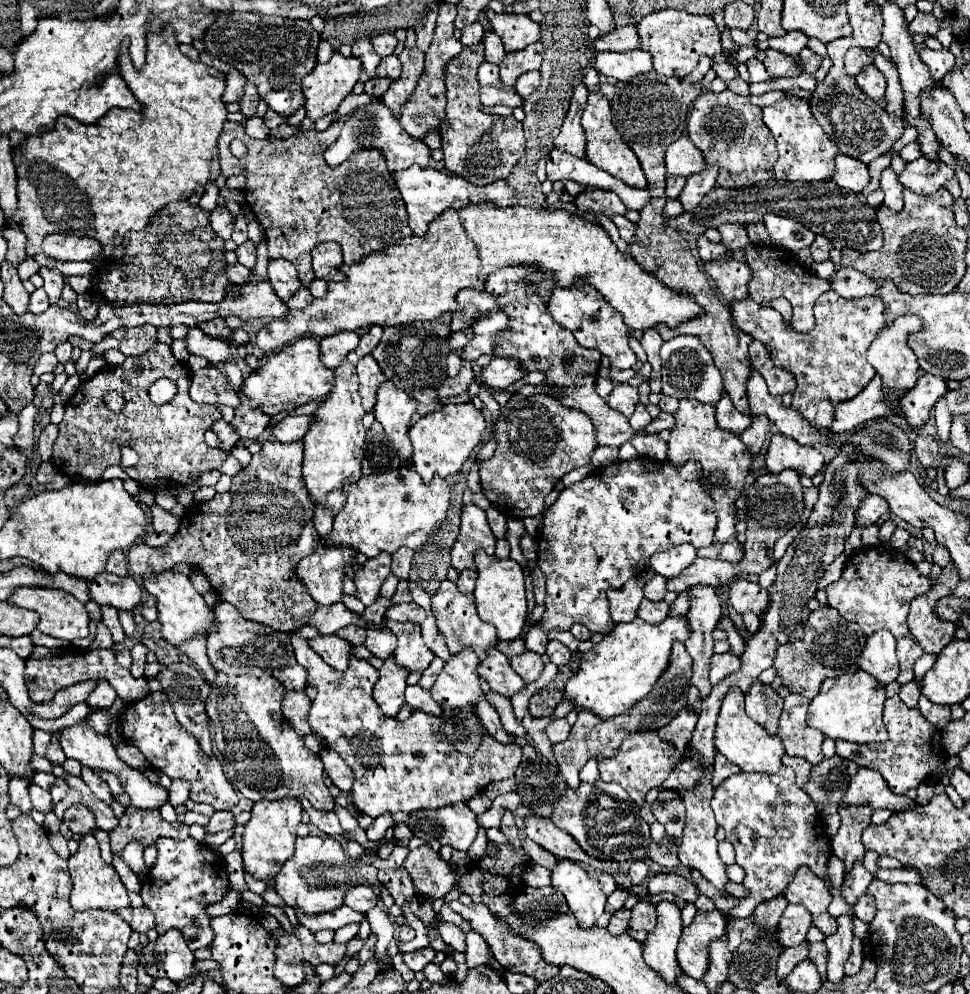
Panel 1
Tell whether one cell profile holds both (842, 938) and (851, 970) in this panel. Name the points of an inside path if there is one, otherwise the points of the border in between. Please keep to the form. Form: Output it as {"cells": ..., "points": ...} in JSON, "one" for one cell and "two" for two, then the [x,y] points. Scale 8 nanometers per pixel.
{"cells":"two","points":[[845,976],[844,966],[846,960],[848,959],[848,956],[850,955],[853,939],[855,937]]}

